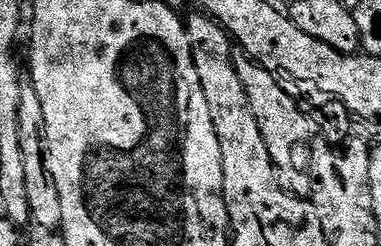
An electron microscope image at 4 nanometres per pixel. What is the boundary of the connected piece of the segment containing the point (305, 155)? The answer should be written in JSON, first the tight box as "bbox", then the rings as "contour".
{"bbox":[241,64,315,196],"contour":[[[249,64],[241,70],[241,83],[249,97],[249,106],[261,129],[263,140],[269,149],[269,155],[277,173],[288,189],[298,196],[305,196],[312,188],[312,160],[315,142],[305,142],[305,119],[310,116],[277,83],[278,75],[258,64]]]}

